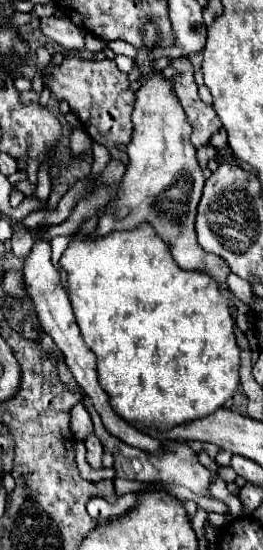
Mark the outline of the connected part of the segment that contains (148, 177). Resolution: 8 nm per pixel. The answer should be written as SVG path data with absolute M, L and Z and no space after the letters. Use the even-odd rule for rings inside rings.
M149 21L141 37L143 37L143 47L137 49L137 57L135 57L135 63L139 67L141 87L137 91L135 111L133 111L135 131L131 143L127 145L127 153L131 161L127 165L125 177L121 179L117 199L107 205L107 213L99 219L97 235L107 235L117 229L133 229L139 223L151 223L155 231L171 245L171 255L181 269L205 271L213 279L225 283L227 275L231 273L225 261L221 261L221 257L215 257L213 253L205 253L197 245L193 225L195 225L197 203L201 199L205 175L197 161L197 149L193 149L193 143L189 141L193 129L185 117L185 111L181 109L173 83L167 77L163 77L161 71L155 71L155 61L151 59L151 51L157 47L159 41L157 25ZM121 207L131 209L125 219L115 217L115 211L119 211Z

